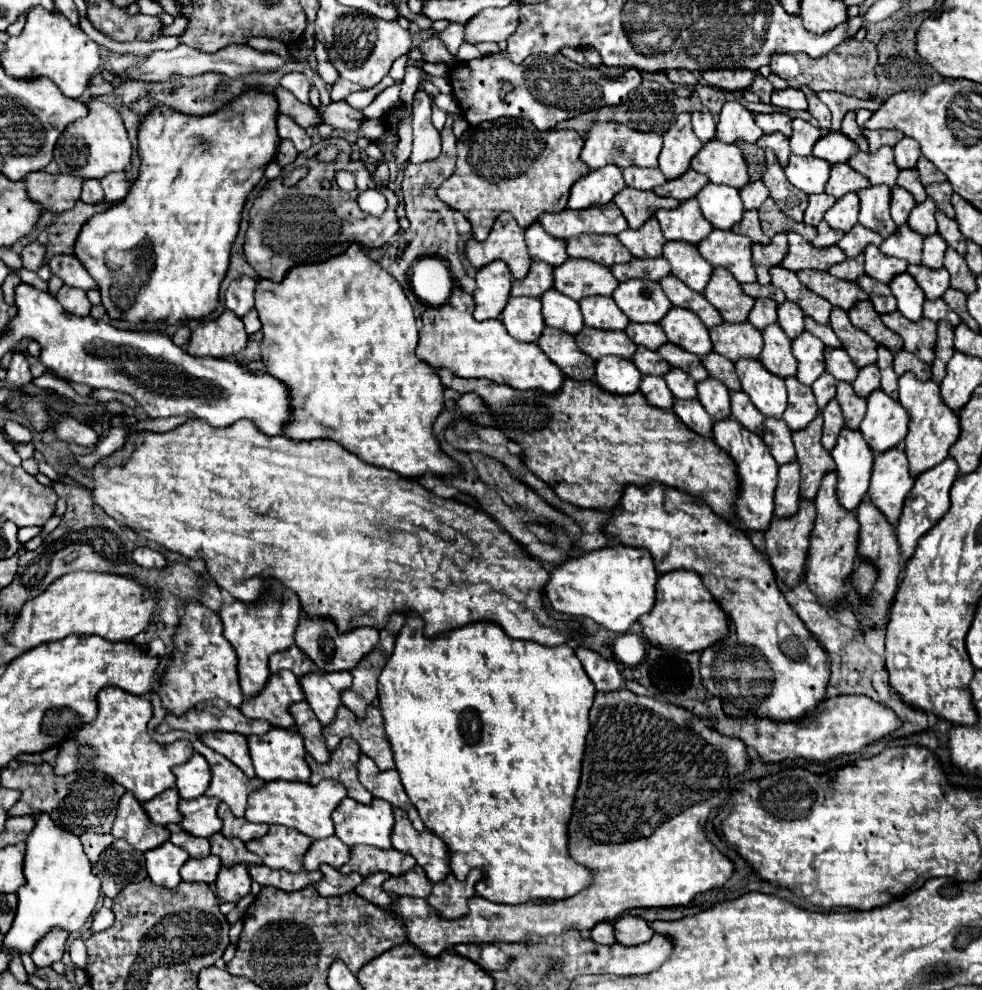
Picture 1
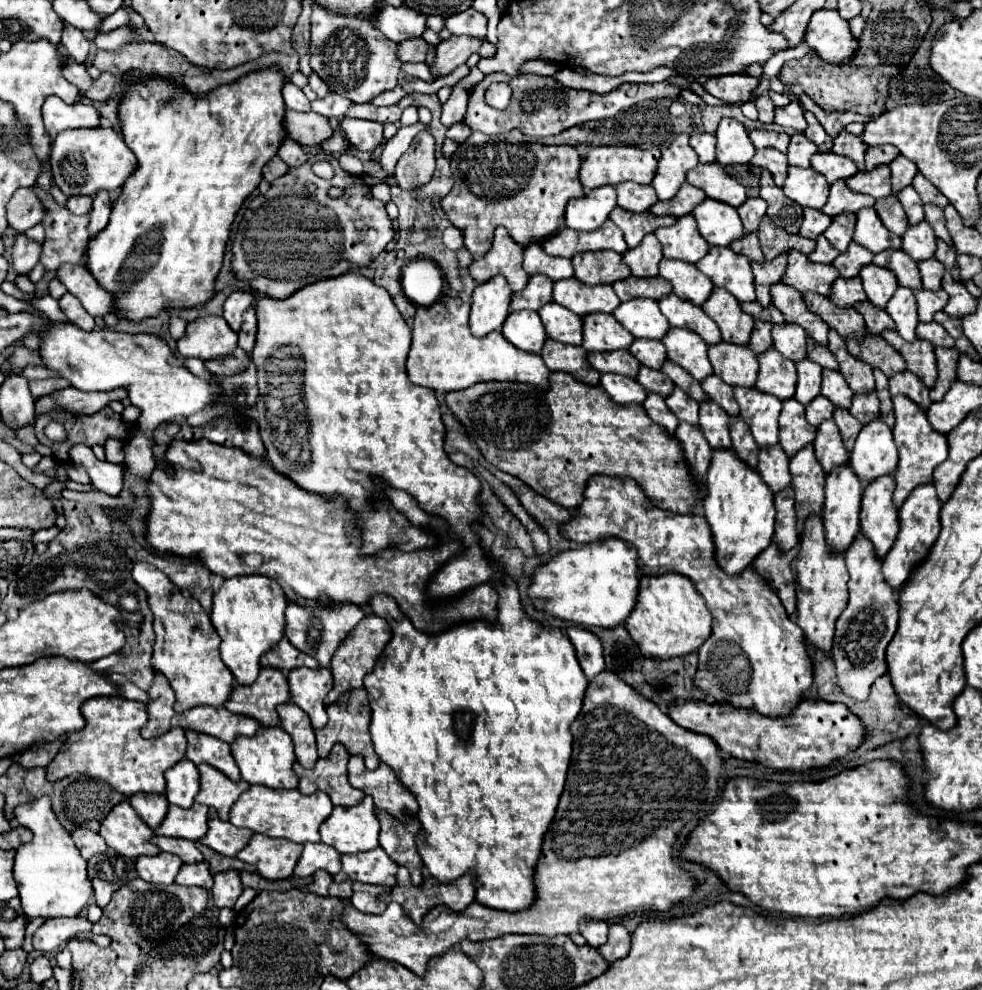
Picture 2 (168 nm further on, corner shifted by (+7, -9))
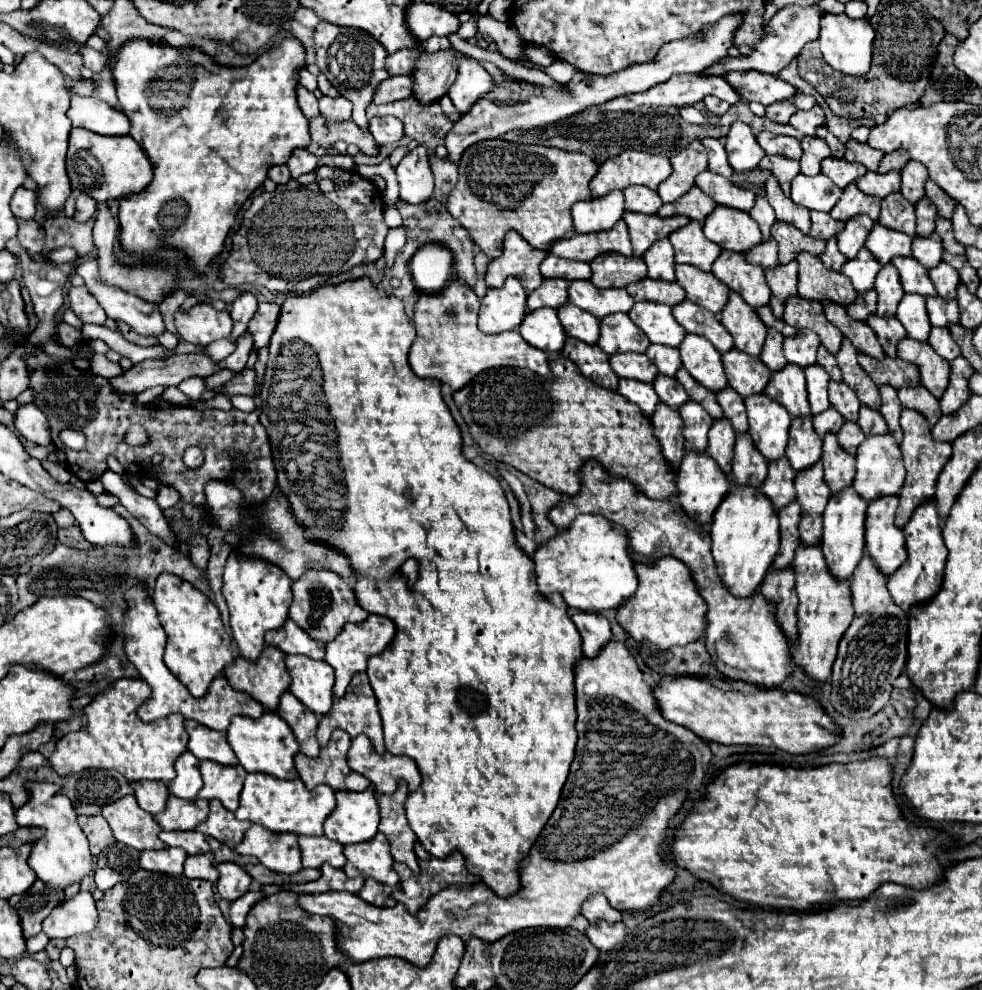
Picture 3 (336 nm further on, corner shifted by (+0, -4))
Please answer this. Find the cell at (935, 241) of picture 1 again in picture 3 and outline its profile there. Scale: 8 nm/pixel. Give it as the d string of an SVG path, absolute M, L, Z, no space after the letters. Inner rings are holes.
M942 261L938 267L930 269L930 279L932 279L940 297L944 297L944 299L956 297L956 285L960 283L960 277L956 275L954 267L950 267L948 263Z

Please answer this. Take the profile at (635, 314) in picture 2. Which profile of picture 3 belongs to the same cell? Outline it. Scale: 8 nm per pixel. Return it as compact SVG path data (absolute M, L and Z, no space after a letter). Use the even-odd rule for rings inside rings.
M634 303L628 315L652 343L678 347L686 335L666 303Z

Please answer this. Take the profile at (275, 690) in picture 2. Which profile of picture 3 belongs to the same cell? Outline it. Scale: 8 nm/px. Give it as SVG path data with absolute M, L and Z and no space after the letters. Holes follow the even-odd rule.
M266 645L256 663L236 657L236 663L232 663L224 675L236 691L250 695L272 711L280 703L280 695L290 687L290 673L284 659L286 655L282 651Z

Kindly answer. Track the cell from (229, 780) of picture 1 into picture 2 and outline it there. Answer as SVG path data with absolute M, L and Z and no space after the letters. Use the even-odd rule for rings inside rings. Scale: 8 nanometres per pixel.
M199 764L199 774L201 790L195 802L213 806L219 812L221 820L229 820L229 810L241 794L239 786L233 780L229 780L223 772L217 772L217 768L211 768L209 764Z

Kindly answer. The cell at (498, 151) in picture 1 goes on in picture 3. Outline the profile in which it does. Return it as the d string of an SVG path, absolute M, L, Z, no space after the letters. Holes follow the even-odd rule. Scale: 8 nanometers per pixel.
M504 141L502 151L464 153L458 167L460 179L448 197L446 209L468 229L474 243L490 259L496 259L502 253L504 235L512 229L542 251L550 251L558 239L570 239L576 233L570 207L576 201L592 199L588 183L598 165L584 153Z

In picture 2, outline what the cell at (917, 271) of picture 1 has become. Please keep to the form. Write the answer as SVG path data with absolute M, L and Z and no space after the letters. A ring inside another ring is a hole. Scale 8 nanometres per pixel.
M917 290L915 292L917 298L917 306L919 306L919 320L921 322L931 322L933 314L943 310L947 304L947 292L939 290L939 292L929 292L929 290Z

